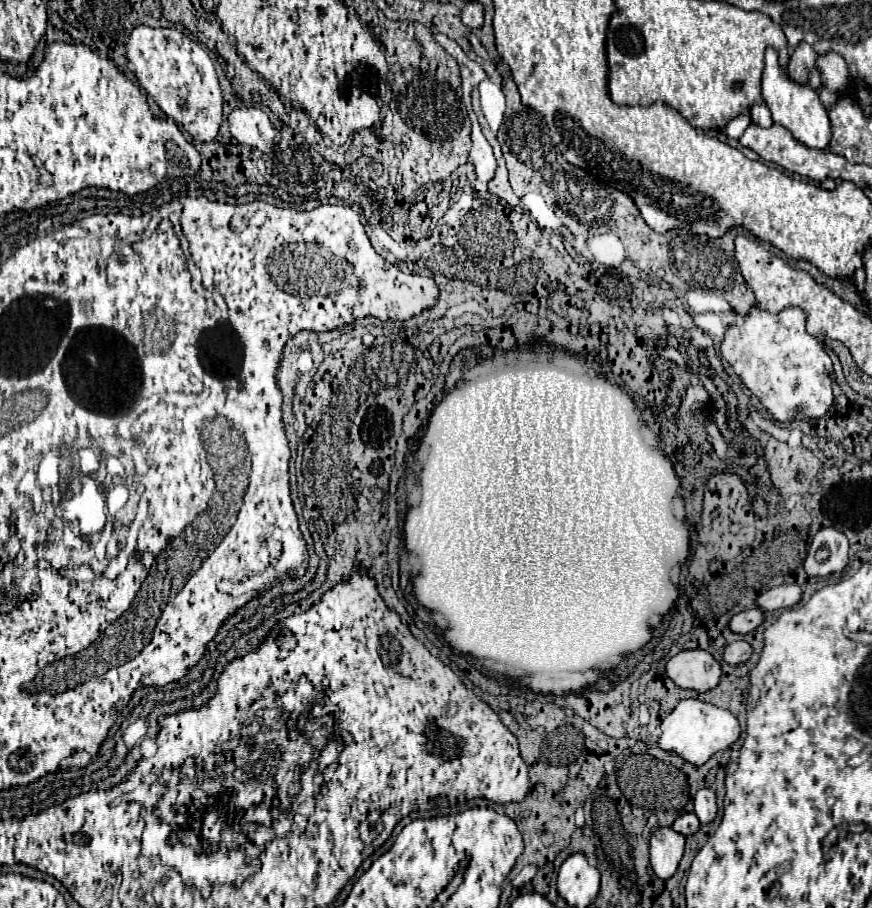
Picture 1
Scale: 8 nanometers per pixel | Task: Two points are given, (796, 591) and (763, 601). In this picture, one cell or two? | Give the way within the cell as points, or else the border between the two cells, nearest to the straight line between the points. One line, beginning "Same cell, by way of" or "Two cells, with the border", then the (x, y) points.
Same cell, by way of (779, 596)

